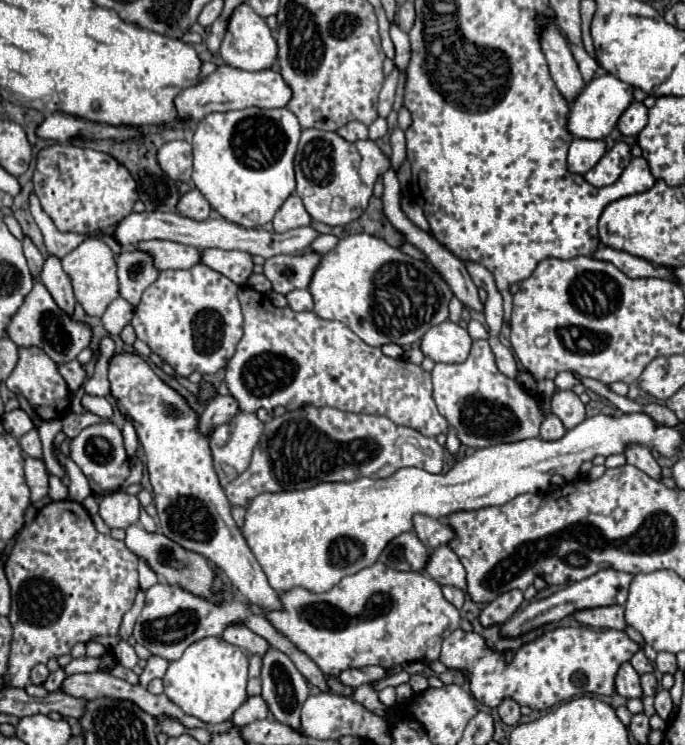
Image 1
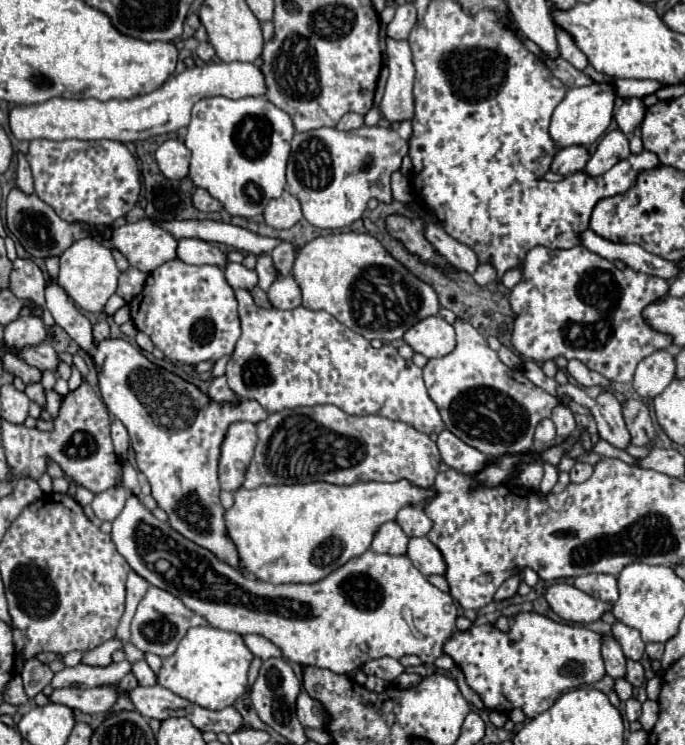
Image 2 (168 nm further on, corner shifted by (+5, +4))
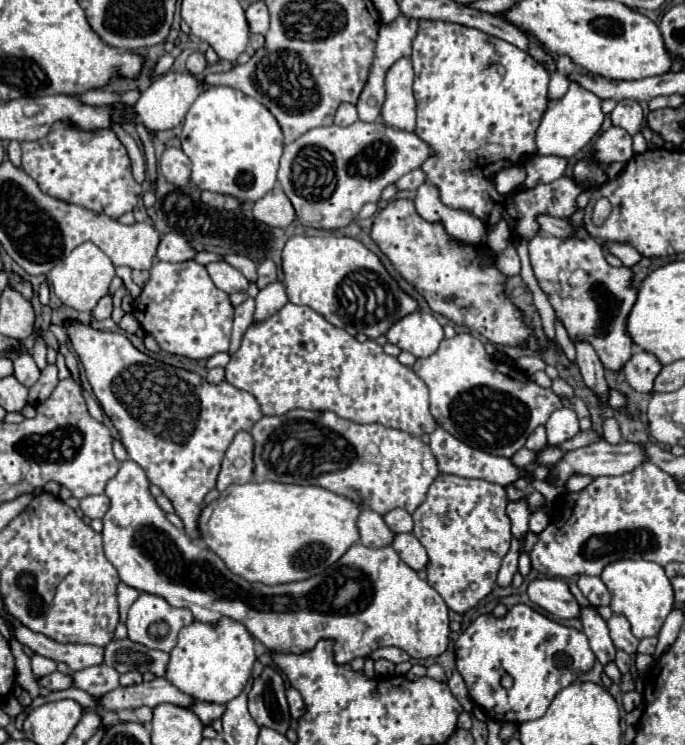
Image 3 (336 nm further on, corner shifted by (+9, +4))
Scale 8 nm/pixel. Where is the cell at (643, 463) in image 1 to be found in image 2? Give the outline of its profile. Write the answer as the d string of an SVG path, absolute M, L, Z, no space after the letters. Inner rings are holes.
M571 383L561 385L557 389L557 393L565 393L569 399L581 403L583 407L587 407L593 413L603 441L607 441L609 445L613 445L617 449L627 449L631 445L631 435L627 431L623 411L621 411L623 407L611 393L605 391L599 397L591 399L589 395L585 395L579 387L575 387Z

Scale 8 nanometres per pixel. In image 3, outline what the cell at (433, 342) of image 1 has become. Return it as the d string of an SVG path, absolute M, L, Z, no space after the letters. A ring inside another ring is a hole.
M409 313L385 333L387 341L415 357L429 357L443 341L443 327L431 313Z

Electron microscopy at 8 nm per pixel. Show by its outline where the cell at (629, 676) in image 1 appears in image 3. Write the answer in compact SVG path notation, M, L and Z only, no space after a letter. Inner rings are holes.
M581 607L579 619L583 625L583 633L587 635L597 661L601 661L601 665L607 665L609 661L613 661L617 649L609 637L609 627L607 627L605 619L597 613L597 609L595 607Z

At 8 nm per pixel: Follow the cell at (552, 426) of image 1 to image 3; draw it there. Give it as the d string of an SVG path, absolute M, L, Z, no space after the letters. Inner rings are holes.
M537 427L529 437L527 437L527 443L525 443L527 449L531 451L541 451L543 447L547 447L547 437L545 437L545 427Z

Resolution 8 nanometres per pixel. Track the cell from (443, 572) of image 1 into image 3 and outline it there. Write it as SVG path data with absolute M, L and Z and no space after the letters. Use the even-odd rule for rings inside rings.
M399 533L393 539L393 549L399 553L399 557L415 571L425 569L427 565L427 551L419 543L419 539L413 533Z

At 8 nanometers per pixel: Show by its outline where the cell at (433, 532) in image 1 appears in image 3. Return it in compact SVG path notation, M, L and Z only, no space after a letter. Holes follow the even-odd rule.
M393 509L383 519L393 533L411 533L413 531L413 519L405 509Z

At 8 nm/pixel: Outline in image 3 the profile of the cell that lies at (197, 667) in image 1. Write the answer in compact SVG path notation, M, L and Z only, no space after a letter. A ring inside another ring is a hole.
M221 617L217 623L193 621L189 627L181 629L179 641L171 651L171 661L165 677L197 701L227 703L243 691L245 683L251 677L253 663L255 641L243 623L229 617Z

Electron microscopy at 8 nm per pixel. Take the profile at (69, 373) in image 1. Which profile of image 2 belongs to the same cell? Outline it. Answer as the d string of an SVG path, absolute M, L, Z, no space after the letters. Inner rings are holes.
M41 343L41 345L35 345L35 347L25 347L23 351L19 351L19 355L29 365L33 365L41 371L55 371L57 365L59 365L59 355L49 343Z

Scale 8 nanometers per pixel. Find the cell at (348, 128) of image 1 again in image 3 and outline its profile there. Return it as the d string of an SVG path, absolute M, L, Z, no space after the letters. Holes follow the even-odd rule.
M341 103L341 107L337 109L337 115L335 115L335 125L351 125L355 123L359 117L357 117L357 109L355 105L351 103Z

